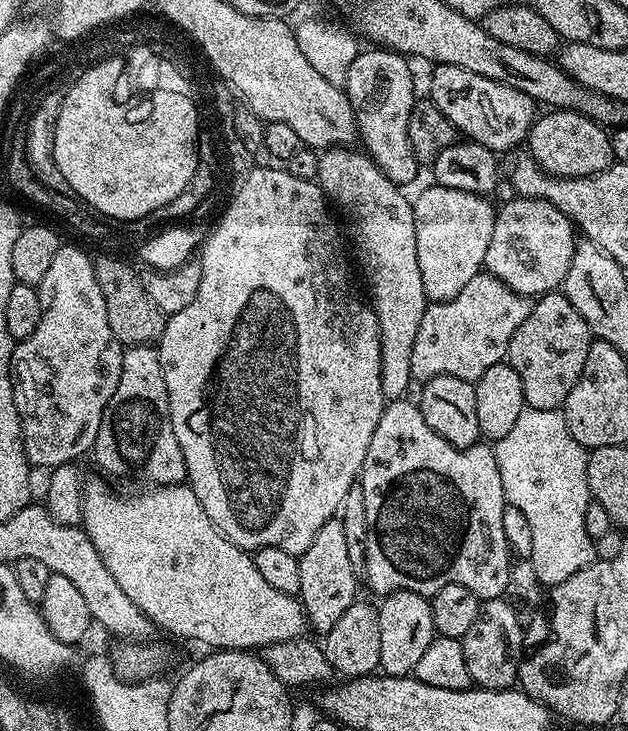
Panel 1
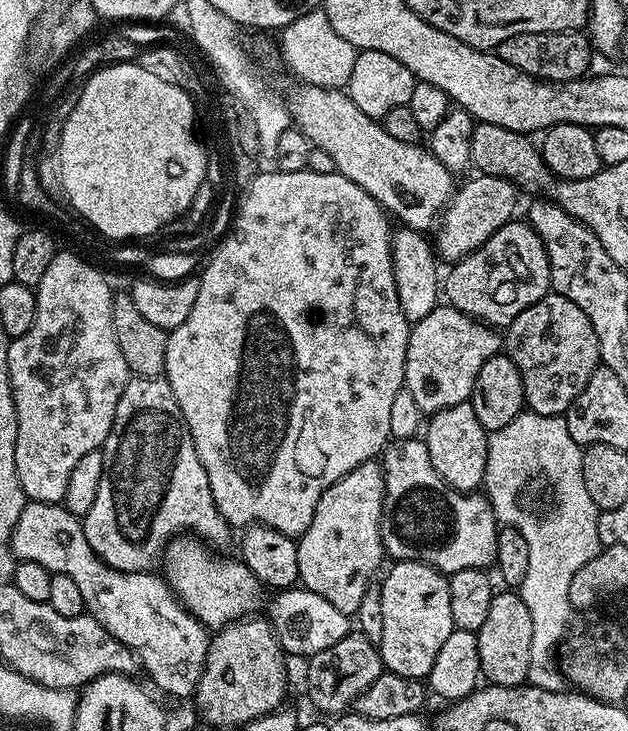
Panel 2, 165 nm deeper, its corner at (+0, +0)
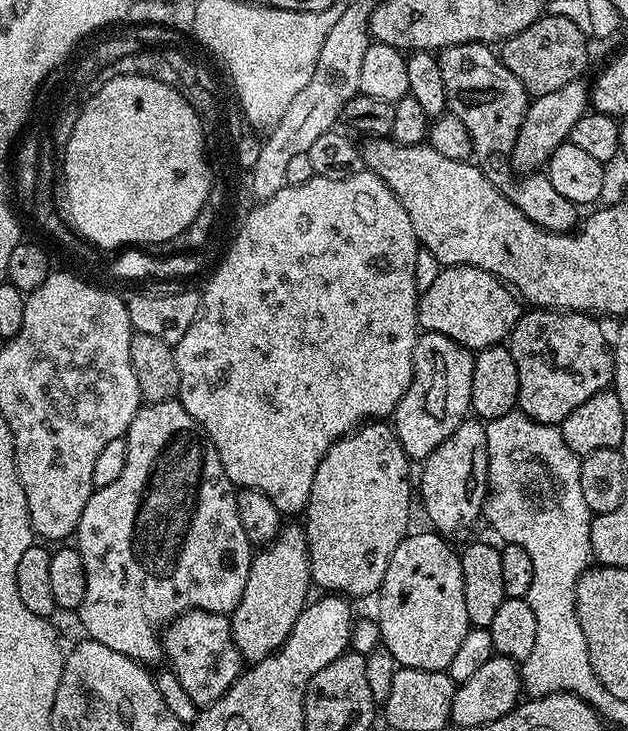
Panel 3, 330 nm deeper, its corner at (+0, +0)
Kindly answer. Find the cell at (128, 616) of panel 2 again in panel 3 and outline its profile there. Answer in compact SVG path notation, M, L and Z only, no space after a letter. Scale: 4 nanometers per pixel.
M191 608L190 611L177 616L162 633L162 643L164 646L164 656L169 660L170 670L182 682L186 694L190 694L190 702L194 702L197 709L203 710L208 705L218 702L226 690L230 690L232 683L240 677L242 671L242 657L236 648L236 643L232 637L232 622L225 613L207 612Z

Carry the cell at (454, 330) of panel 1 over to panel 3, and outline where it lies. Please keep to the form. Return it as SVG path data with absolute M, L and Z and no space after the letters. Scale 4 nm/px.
M421 331L417 335L412 355L412 381L394 413L396 437L413 461L424 461L469 415L475 361L475 355L469 349L446 338L446 334Z

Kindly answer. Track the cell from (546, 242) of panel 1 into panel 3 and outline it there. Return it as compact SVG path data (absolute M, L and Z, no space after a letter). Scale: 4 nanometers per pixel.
M465 264L441 267L438 278L434 278L434 283L430 285L430 290L419 293L416 306L416 323L423 331L446 334L446 338L469 350L489 348L507 341L508 333L515 328L516 321L521 316L522 304L513 289L494 274Z

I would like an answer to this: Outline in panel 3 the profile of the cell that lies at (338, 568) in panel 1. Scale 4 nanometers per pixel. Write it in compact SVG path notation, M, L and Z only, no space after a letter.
M365 422L330 446L314 474L302 527L308 539L308 561L313 585L328 594L345 598L379 593L390 554L409 535L408 515L414 504L414 480L408 477L410 457L402 450L395 427L388 422Z

